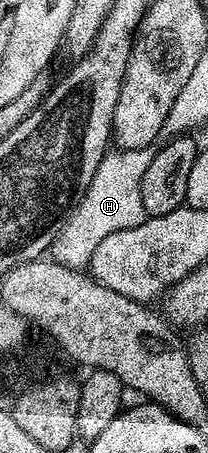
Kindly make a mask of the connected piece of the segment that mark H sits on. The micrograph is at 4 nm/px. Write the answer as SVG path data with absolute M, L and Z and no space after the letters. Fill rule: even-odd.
M142 147L136 151L108 150L95 170L91 186L73 208L73 214L61 235L63 247L55 245L50 248L49 255L54 262L74 271L90 268L97 245L101 245L109 233L117 233L143 222L145 212L141 205L139 182L141 177L145 177L145 169L149 169L149 161L153 161L154 156L155 151L151 147Z

